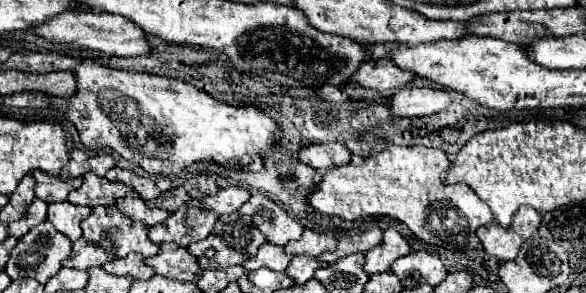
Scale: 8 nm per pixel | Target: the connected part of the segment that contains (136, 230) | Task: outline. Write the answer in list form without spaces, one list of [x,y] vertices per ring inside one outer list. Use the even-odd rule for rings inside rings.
[[[114,205],[94,207],[82,223],[82,237],[116,257],[126,257],[134,251],[148,259],[160,251],[160,247],[148,239],[148,227],[120,215]]]

